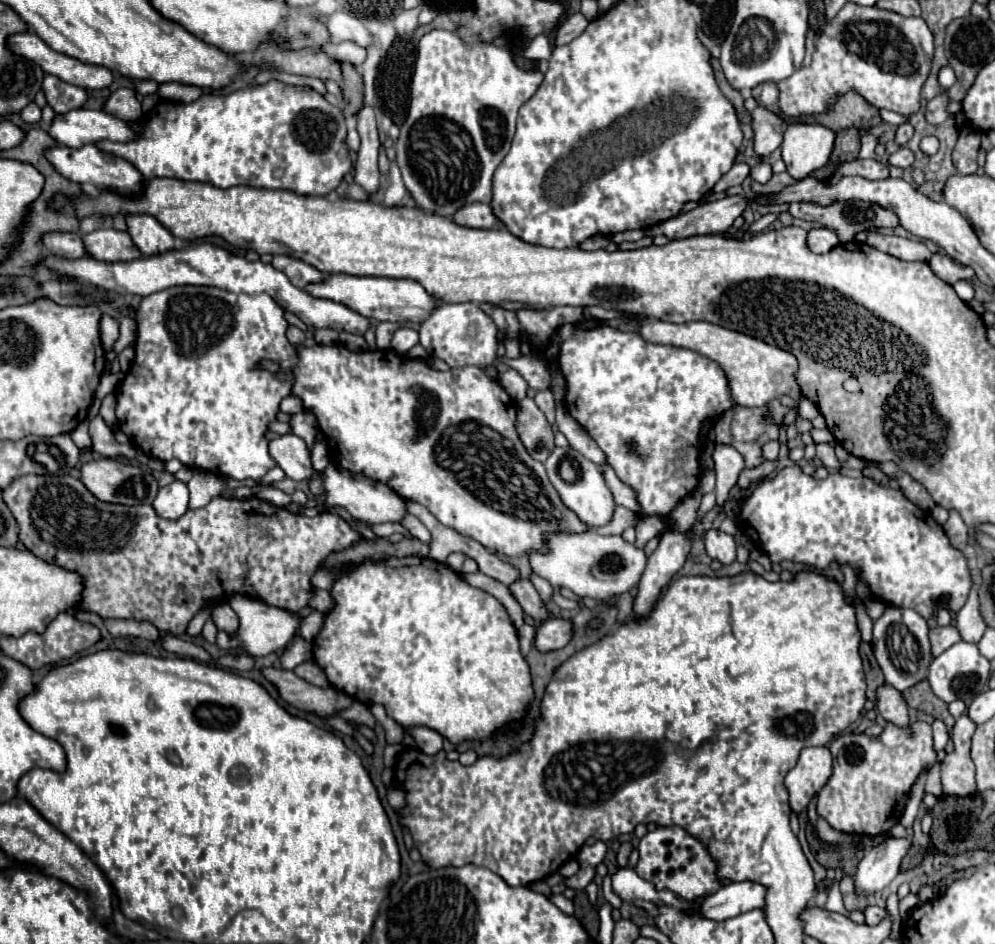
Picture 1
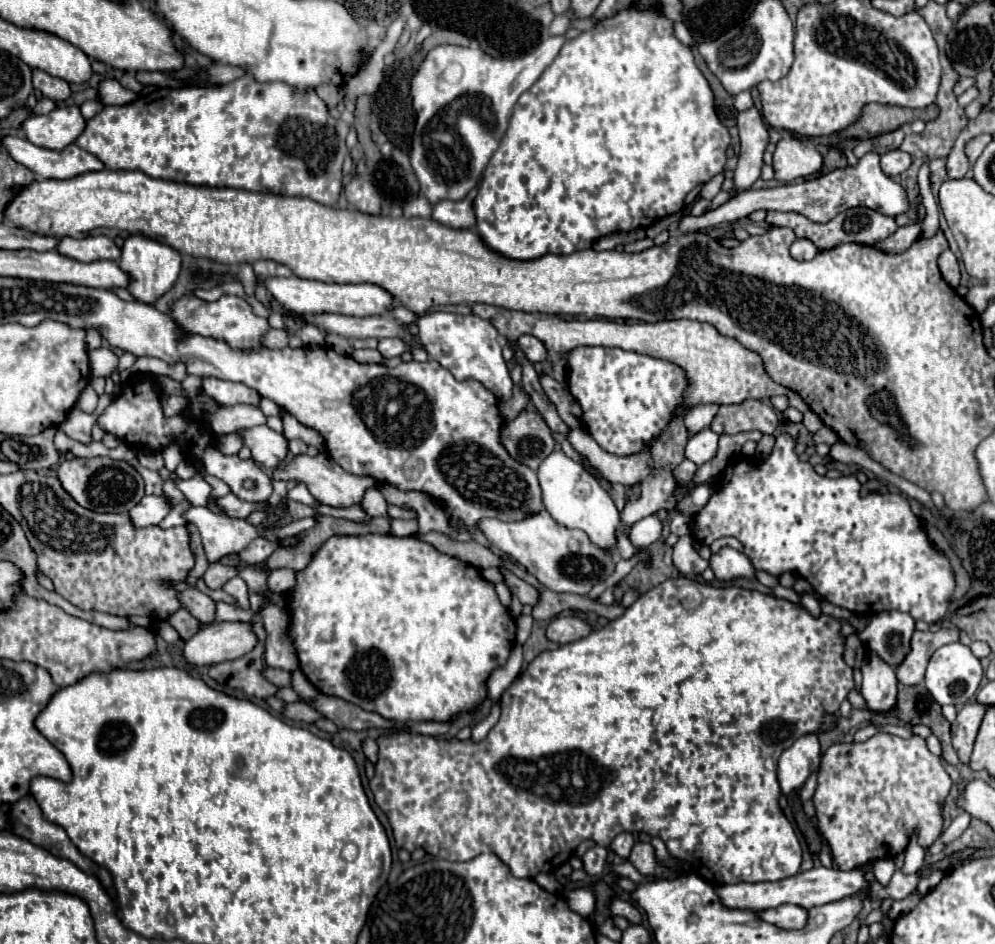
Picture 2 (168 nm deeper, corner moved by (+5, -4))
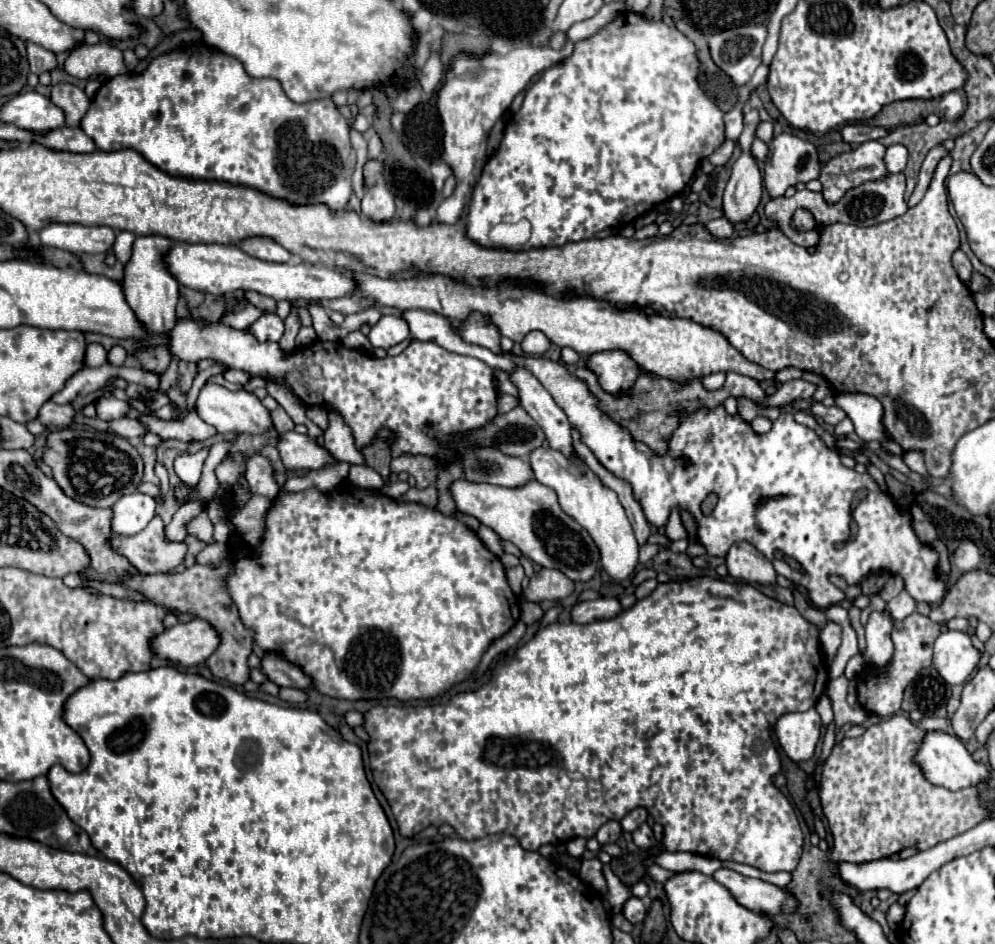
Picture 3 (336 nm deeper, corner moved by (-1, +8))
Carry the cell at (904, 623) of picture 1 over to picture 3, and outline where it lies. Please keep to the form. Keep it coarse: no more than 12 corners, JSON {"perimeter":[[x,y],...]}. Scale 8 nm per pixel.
{"perimeter":[[900,591],[886,603],[892,621],[904,621],[916,611],[916,601]]}

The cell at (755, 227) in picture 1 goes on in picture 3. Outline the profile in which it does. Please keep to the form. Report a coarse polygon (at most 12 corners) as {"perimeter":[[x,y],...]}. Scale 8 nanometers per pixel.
{"perimeter":[[726,217],[708,221],[708,231],[718,239],[728,239],[734,227]]}

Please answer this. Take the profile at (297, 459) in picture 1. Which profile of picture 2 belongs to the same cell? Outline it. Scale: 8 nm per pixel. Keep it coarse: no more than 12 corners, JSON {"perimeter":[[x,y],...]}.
{"perimeter":[[268,425],[238,429],[252,459],[278,467],[288,451]]}

